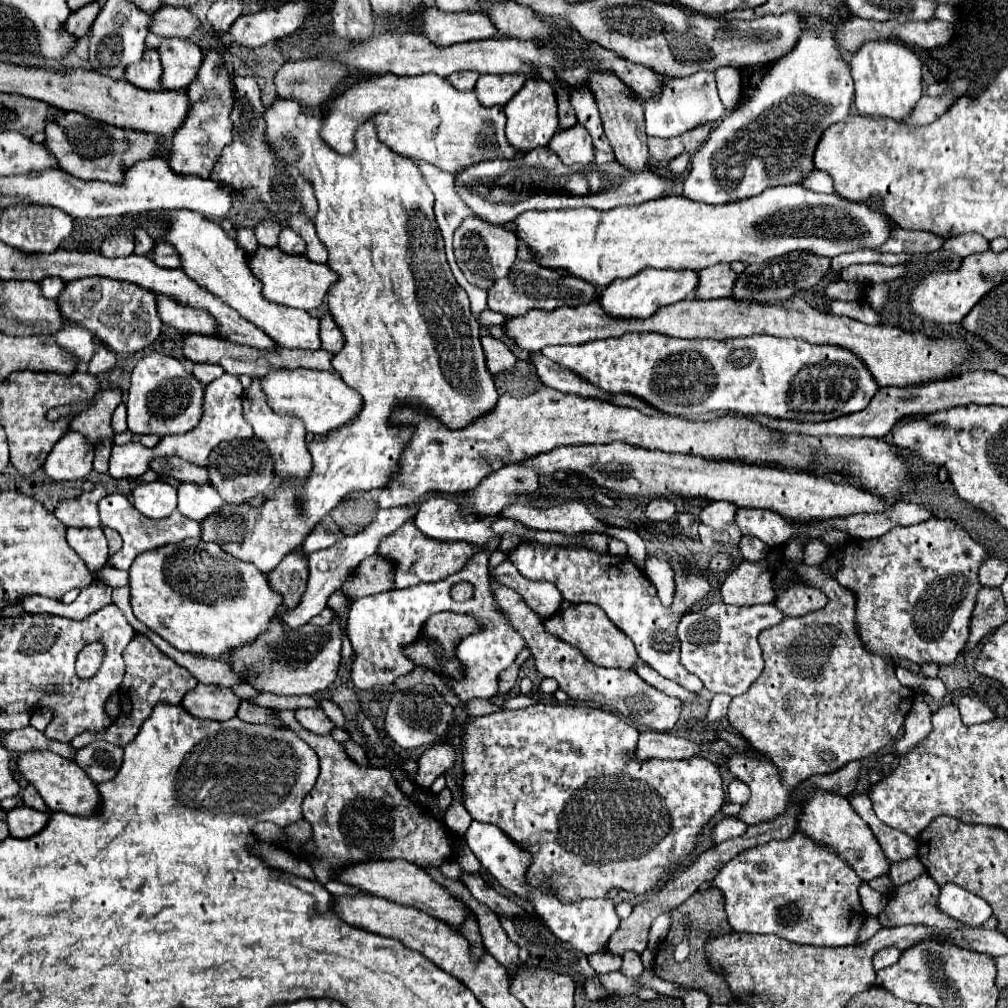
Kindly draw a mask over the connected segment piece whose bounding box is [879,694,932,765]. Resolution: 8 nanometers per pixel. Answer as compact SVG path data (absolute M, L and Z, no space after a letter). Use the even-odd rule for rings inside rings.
M918 694L914 704L912 704L912 710L910 714L906 716L906 722L904 722L904 738L898 742L896 746L896 754L887 754L881 757L879 763L882 764L891 764L896 757L902 756L904 752L912 750L918 742L922 742L930 730L932 730L932 724L930 724L930 708L928 704L924 702L924 696Z

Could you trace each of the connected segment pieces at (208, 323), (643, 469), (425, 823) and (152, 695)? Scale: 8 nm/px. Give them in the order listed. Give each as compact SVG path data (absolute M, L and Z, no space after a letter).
M158 294L158 312L162 322L174 326L176 330L214 336L214 320L204 310L182 308L176 302L170 302L168 298L162 298L162 294Z
M624 442L606 446L560 446L558 450L540 454L534 460L524 460L538 476L552 476L558 470L574 470L586 474L598 486L620 496L666 496L674 498L704 498L710 502L726 500L746 508L766 508L778 512L788 520L826 520L844 518L852 514L882 514L892 504L882 502L864 490L850 484L834 482L822 476L790 474L788 470L754 466L732 460L702 458L696 454L670 454L662 450L646 450Z
M292 710L278 712L278 716L282 716L284 722L302 740L306 740L320 758L318 782L304 798L302 810L314 830L314 842L310 840L306 850L310 852L312 868L322 884L332 880L332 874L338 868L352 862L402 858L416 862L418 866L440 866L444 860L452 858L452 834L400 792L392 772L384 768L358 766L346 756L342 744L332 736L320 736L302 728Z
M134 634L134 638L130 640L130 644L124 650L124 662L126 662L126 674L124 674L124 682L120 684L118 696L120 696L120 716L114 720L114 724L104 730L104 732L86 732L80 734L78 738L74 738L72 746L76 750L80 750L82 746L88 746L94 740L104 740L116 746L126 746L130 740L136 738L140 726L144 724L144 720L152 714L152 708L158 702L168 702L168 704L180 704L184 694L190 692L198 680L182 666L178 666L172 658L168 658L166 654L162 654L146 636L142 634Z

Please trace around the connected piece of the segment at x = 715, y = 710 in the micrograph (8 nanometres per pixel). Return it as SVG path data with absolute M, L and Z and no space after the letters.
M716 694L716 696L712 698L710 712L708 712L710 720L722 720L722 718L726 716L726 712L728 712L728 704L730 704L730 700L732 700L732 696L726 696L726 694Z

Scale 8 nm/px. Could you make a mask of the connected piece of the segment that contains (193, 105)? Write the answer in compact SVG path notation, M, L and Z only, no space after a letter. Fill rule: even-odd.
M220 44L208 46L196 80L186 88L186 94L190 96L190 110L182 126L174 132L170 148L170 170L174 170L174 174L194 174L200 178L210 178L214 164L222 156L222 150L232 142L234 126L230 120L230 112L234 106L234 82L224 62L224 54L226 48L220 48Z

